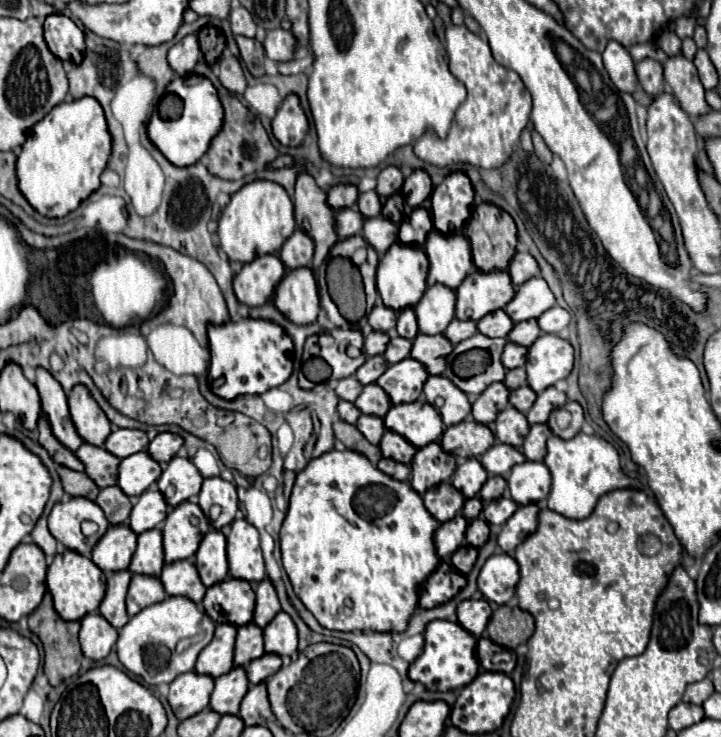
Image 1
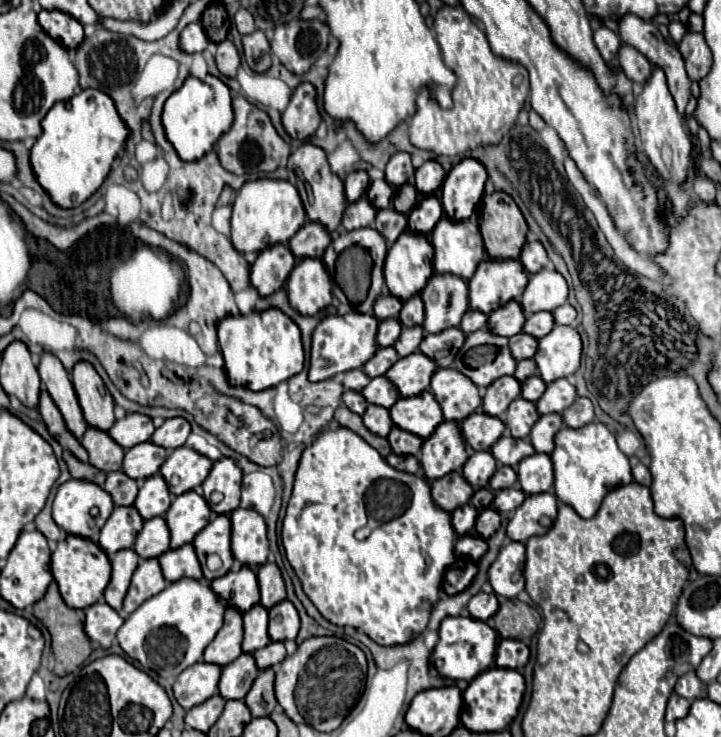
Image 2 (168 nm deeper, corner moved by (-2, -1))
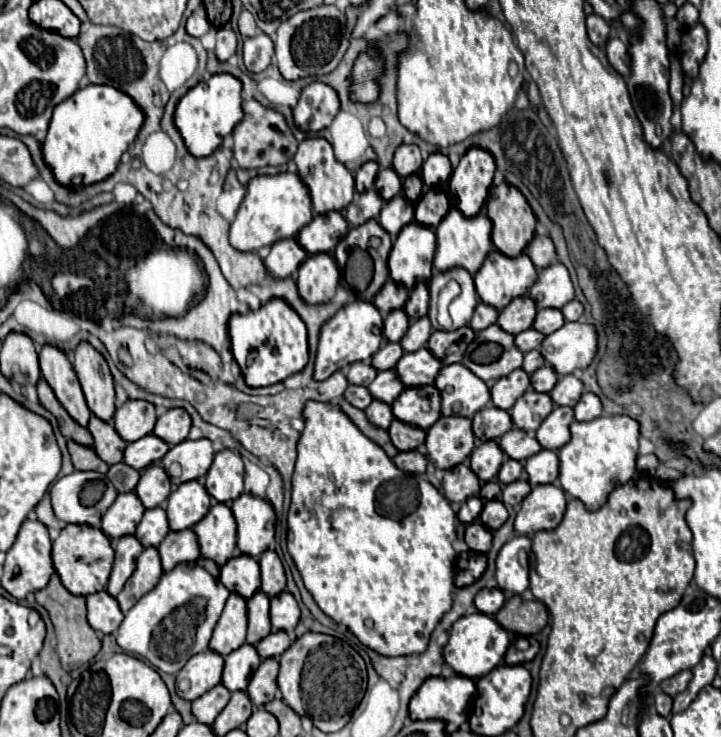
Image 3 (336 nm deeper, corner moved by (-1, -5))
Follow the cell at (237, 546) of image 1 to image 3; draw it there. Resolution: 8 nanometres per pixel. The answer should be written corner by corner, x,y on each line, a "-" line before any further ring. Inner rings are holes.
241,493
231,503
237,521
237,545
241,553
259,557
275,537
275,509
267,499

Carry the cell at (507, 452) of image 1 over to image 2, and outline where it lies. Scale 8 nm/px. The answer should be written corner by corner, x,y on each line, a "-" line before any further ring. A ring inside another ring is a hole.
508,433
502,435
490,449
490,453
494,455
494,459
502,465
508,465
512,469
516,469
516,465
524,459
524,457
530,457
534,455
534,447
524,441
524,439
514,439
510,437

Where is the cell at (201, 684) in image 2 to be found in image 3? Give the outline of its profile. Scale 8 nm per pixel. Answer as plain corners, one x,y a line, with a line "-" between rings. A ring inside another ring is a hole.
211,649
193,655
185,667
179,671
179,677
189,681
187,691
179,691
179,695
187,701
195,701
205,691
213,689
213,685
221,683
223,671
223,657

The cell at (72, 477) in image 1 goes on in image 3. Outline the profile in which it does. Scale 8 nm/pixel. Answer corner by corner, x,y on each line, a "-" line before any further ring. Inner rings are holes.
69,439
67,447
69,447
71,459
73,459
73,465
75,465
77,471
81,471
81,469
85,469
85,471
97,469
99,473
107,473
107,471
109,471
109,465
107,465
103,459
97,457
97,453
95,453
93,447
79,445
79,443
75,443
73,439

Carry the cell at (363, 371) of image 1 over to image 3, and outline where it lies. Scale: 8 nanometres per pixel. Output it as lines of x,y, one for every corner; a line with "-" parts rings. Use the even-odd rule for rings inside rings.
385,341
383,347
371,357
371,365
373,365
377,371
393,369
393,367
397,365
397,361
401,359
401,355
403,355
403,347
401,347
401,343

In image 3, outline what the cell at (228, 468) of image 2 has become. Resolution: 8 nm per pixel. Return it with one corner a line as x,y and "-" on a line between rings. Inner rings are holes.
221,449
205,475
209,495
219,503
231,503
243,493
243,459
231,449

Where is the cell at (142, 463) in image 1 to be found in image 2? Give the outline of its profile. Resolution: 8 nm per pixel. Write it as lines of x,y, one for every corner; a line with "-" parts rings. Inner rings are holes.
150,441
140,443
126,451
122,471
134,481
144,481
160,471
160,465
166,459
162,453
168,453
168,451

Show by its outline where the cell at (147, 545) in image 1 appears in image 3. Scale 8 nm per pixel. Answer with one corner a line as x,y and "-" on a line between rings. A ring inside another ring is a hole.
153,507
153,509
147,509
143,519
139,521
137,525
137,531
135,531
135,537
145,545
145,547
157,547
165,535
169,533
169,523
167,523
167,515
161,507

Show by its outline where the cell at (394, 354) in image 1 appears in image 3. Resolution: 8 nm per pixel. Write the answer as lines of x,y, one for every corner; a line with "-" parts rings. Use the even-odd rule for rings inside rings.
419,317
419,319
415,319
415,321
409,325
405,337
401,339
401,347
403,347
405,351
409,351
409,353
411,353
411,351
417,351
417,349
421,349
421,347
427,345
429,337
431,337
429,317

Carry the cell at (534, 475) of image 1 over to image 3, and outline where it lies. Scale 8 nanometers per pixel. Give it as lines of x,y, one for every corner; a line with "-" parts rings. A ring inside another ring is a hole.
541,449
541,453
535,453
533,457
529,457
529,461
525,461
525,471
533,487
555,483
559,475
559,457
555,451

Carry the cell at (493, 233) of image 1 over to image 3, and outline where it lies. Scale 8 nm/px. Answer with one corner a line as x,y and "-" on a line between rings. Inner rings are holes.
503,183
503,185
491,187
485,205
487,205
487,217
493,221
491,239
493,239
495,247
509,257
521,255
525,251
525,247
529,245
529,241
533,239
535,223
537,223
537,217
535,217
531,205
527,203
527,199
523,197
523,193
517,187

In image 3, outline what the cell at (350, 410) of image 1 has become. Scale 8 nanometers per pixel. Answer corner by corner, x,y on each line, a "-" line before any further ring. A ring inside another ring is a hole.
349,385
349,387
345,389
345,399
347,399
351,405
355,405
357,409
367,409
369,403
373,401
369,389
363,387
363,385

